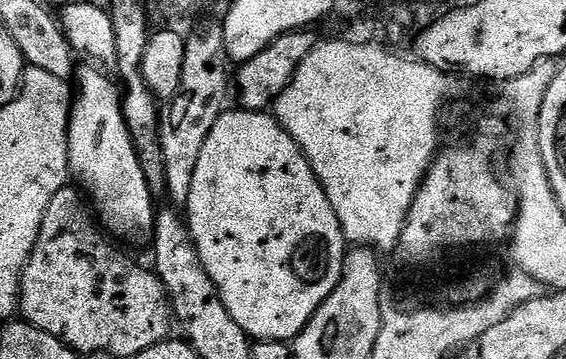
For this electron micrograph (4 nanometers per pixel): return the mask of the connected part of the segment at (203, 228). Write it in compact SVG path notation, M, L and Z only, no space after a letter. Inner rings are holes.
M245 108L227 109L216 120L212 132L208 134L208 140L204 140L204 152L200 154L200 164L196 166L196 176L192 176L192 188L184 207L184 217L190 227L190 236L194 240L194 247L198 249L200 260L212 276L212 280L218 289L222 303L240 324L240 328L245 332L246 337L259 342L284 342L289 343L298 337L302 330L310 322L311 316L315 314L328 300L330 293L336 288L336 284L342 278L342 265L348 253L348 243L340 220L316 176L312 172L312 164L304 156L302 149L292 140L292 136L283 126L278 123L278 119L270 112L259 112Z

